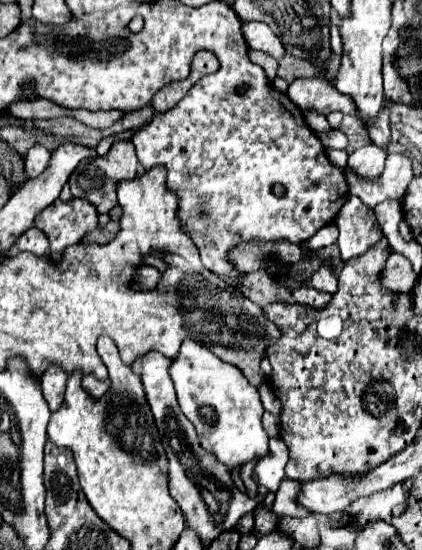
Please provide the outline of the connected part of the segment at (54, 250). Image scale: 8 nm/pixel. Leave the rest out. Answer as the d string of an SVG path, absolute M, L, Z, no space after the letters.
M58 199L36 217L34 227L50 241L50 261L60 261L68 245L80 243L88 231L98 227L98 211L84 199L68 203Z

